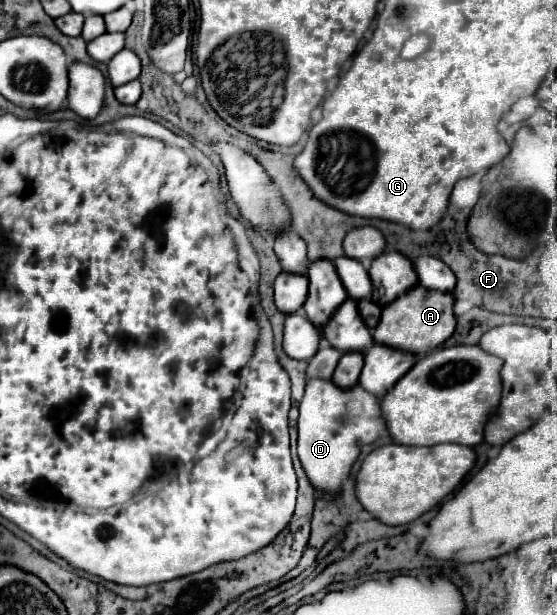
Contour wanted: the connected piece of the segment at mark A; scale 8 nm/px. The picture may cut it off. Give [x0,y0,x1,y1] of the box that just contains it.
[374,286,456,356]

